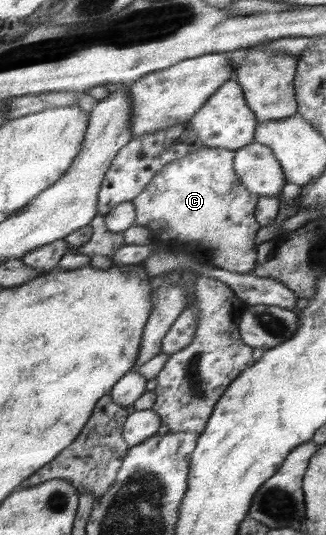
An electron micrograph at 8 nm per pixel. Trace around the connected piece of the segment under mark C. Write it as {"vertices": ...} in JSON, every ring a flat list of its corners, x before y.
{"vertices":[[203,147,163,167,153,177,148,188,135,198,134,204,138,213,136,226,153,228,157,240,165,240,165,244,170,245,170,248,197,244,197,248,203,248,204,255,207,254,209,262,215,266,236,273,255,272,259,260,257,237,262,229,257,219,261,196,251,193,241,181,236,169,236,154,237,151,229,148]]}

